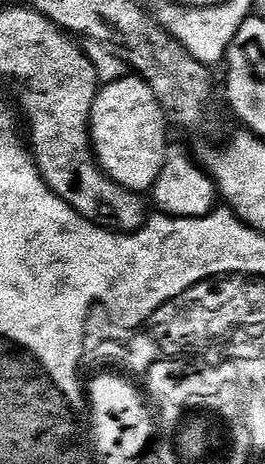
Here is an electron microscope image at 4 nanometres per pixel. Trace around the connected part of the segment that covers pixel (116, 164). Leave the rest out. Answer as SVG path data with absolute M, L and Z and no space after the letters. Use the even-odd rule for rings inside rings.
M131 72L114 78L100 89L95 103L91 105L91 148L95 152L95 161L113 181L136 192L150 191L151 185L157 180L157 172L161 172L161 164L165 164L165 152L169 145L167 126L169 119L163 113L153 88L149 88L142 76Z

